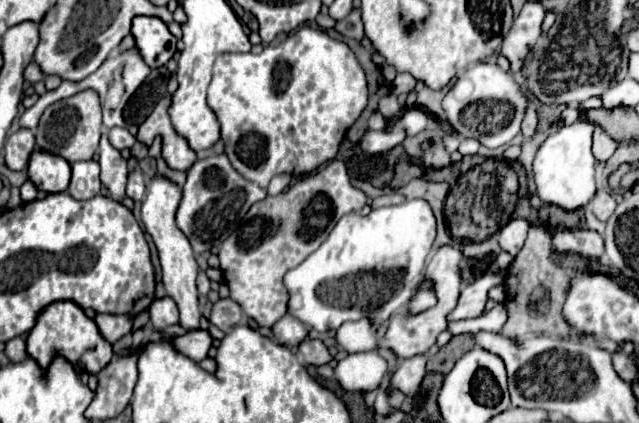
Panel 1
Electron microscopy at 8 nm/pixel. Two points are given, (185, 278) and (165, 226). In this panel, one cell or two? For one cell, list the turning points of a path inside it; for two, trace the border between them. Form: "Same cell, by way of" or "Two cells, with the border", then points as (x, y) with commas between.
Same cell, by way of (178, 252)

